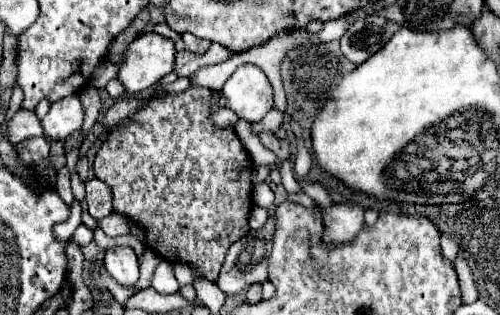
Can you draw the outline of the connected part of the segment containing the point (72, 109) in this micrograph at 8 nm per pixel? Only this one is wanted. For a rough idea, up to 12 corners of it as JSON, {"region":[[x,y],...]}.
{"region":[[78,95],[52,103],[40,121],[44,135],[64,141],[80,129],[84,109]]}

